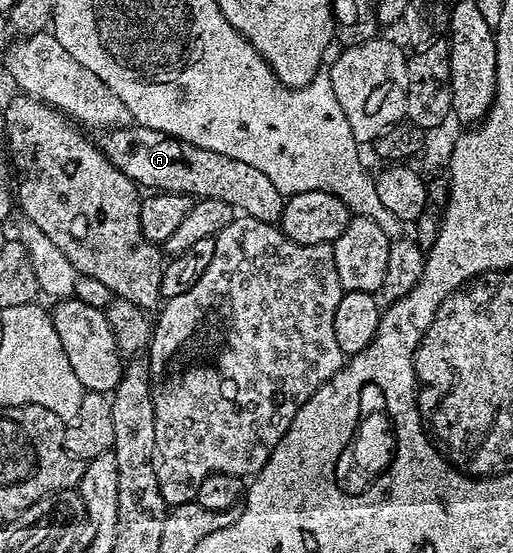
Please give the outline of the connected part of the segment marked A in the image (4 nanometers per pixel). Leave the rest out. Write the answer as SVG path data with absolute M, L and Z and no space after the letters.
M133 122L121 128L103 131L99 136L102 137L97 137L96 143L103 155L139 189L180 192L198 200L216 198L220 202L228 202L228 206L243 216L251 216L269 224L281 221L284 203L282 192L272 186L272 178L260 174L256 166L248 166L248 162L236 162L236 158L192 146L160 130Z

